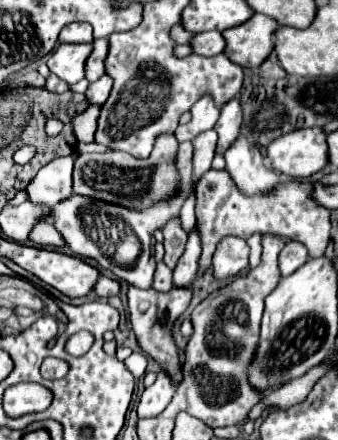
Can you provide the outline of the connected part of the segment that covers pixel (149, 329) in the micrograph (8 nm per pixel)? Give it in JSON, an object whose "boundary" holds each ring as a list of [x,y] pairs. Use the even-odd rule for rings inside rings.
{"boundary":[[[131,286],[129,292],[127,292],[129,320],[131,320],[131,326],[133,326],[133,332],[135,332],[137,340],[139,340],[139,346],[143,348],[143,352],[147,352],[151,358],[155,358],[165,368],[167,374],[171,374],[171,380],[175,384],[179,384],[181,372],[177,368],[179,358],[177,358],[177,348],[173,344],[173,338],[171,338],[171,328],[173,328],[173,322],[187,310],[187,306],[191,302],[191,294],[193,294],[191,286],[183,286],[183,288],[173,286],[169,292],[157,292],[153,288],[141,290],[141,288]],[[155,300],[159,300],[157,312],[155,312],[155,306],[153,306],[153,310],[149,308],[149,302],[155,302]]]}

